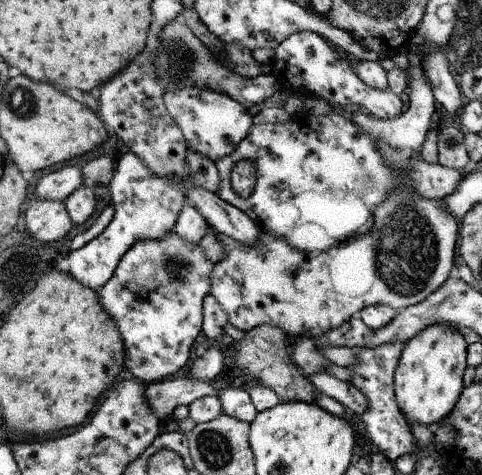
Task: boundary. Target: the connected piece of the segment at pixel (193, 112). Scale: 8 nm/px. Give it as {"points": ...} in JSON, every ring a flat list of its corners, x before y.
{"points":[[185,86,181,90,166,90,166,107,170,115,185,133,190,150,217,162,229,156,250,132,254,125,249,109,223,92,197,86]]}

